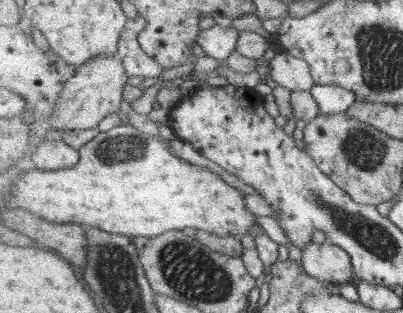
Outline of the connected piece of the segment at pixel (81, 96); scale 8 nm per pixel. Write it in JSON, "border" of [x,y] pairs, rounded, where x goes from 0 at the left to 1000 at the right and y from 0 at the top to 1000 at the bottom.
{"border":[[[290,166],[275,176],[253,176],[228,188],[206,214],[194,217],[176,256],[166,256],[141,335],[134,367],[127,371],[129,419],[206,419],[246,403],[251,383],[290,358],[305,332],[305,291],[315,272],[315,224],[300,204]]]}

